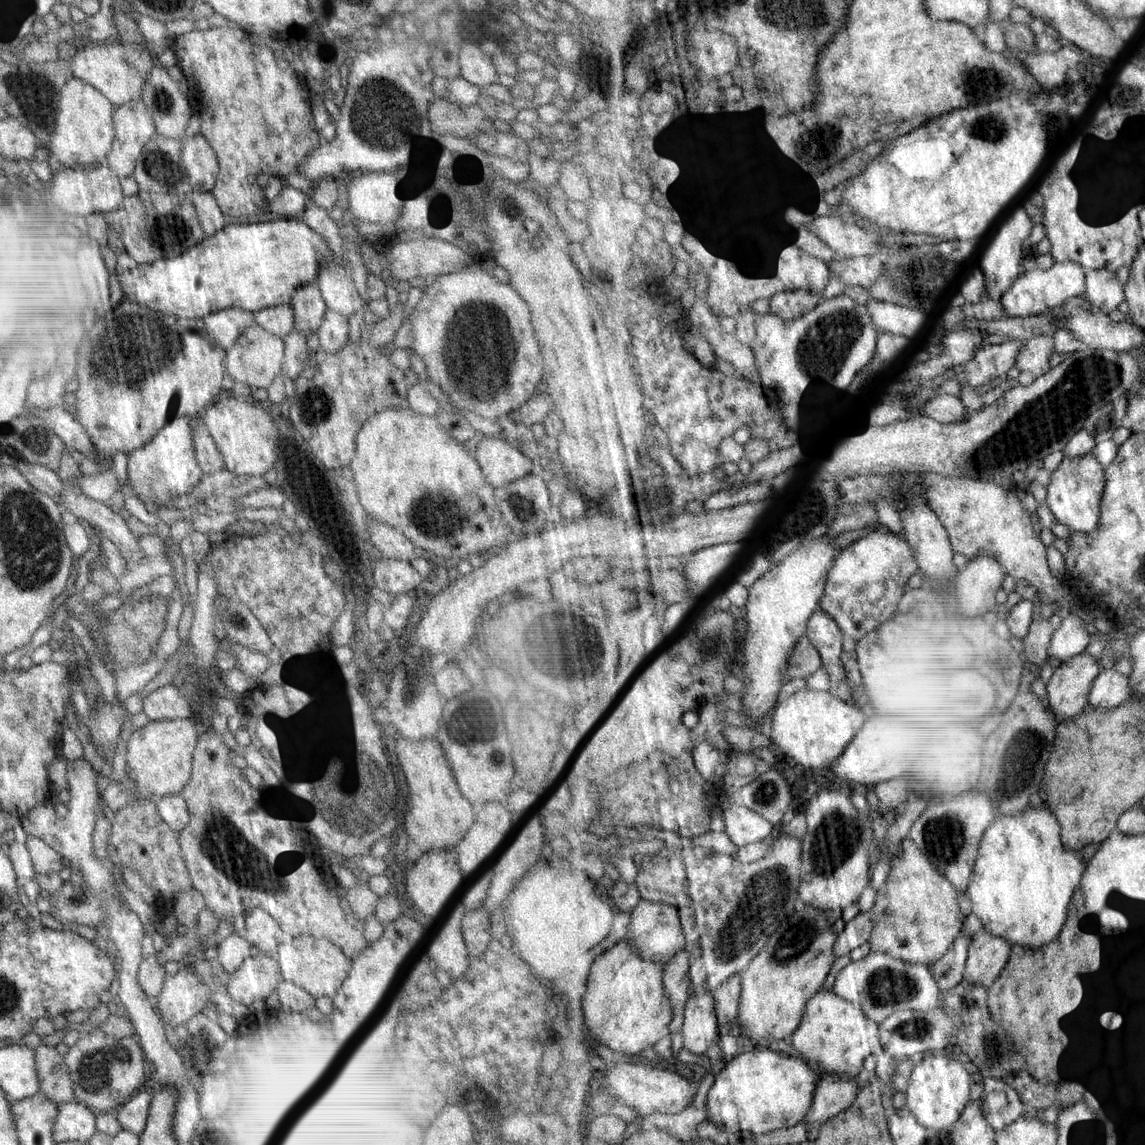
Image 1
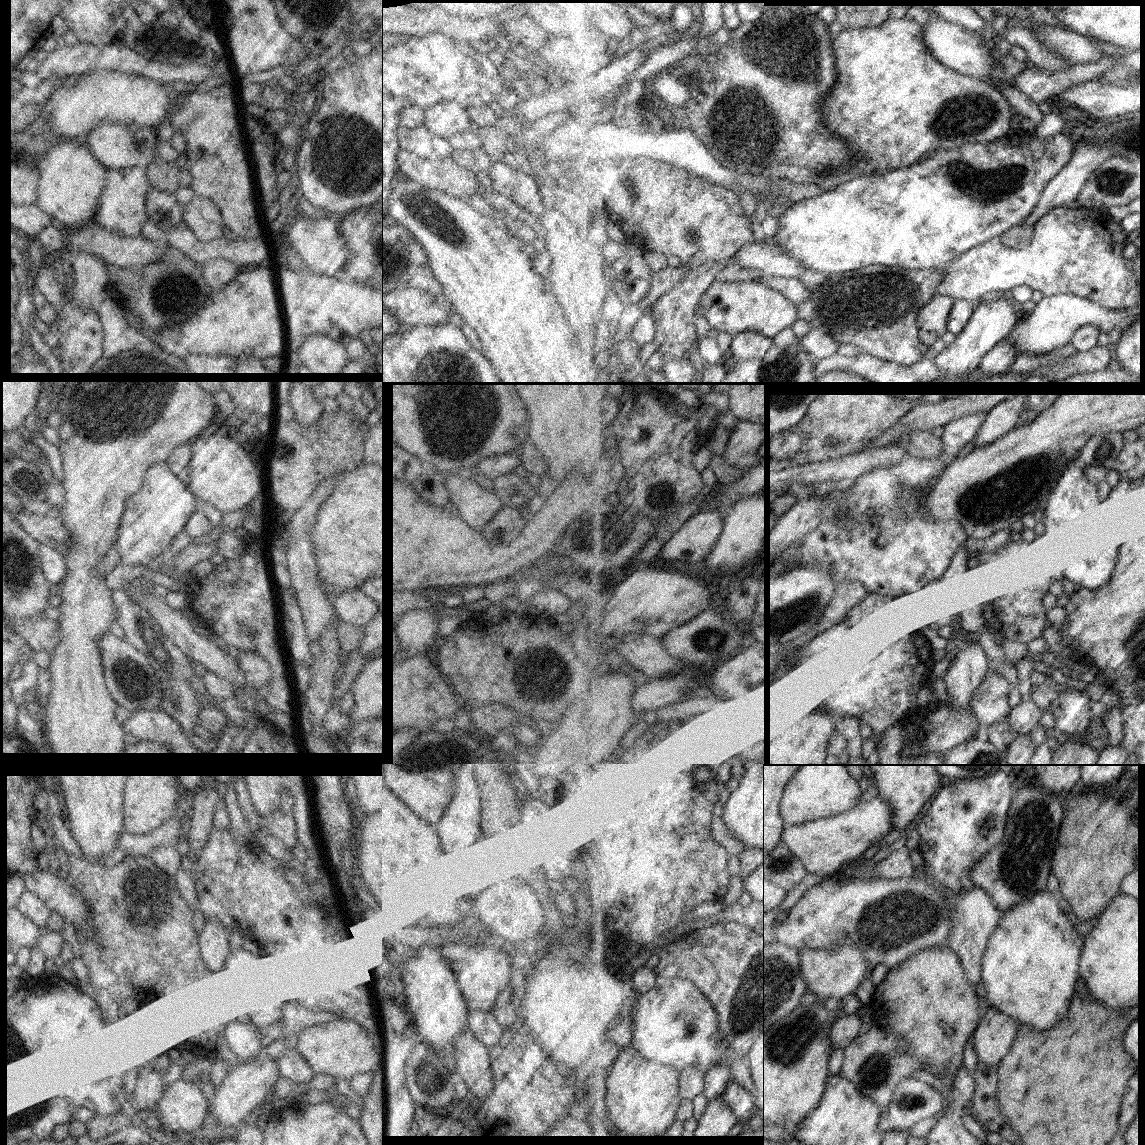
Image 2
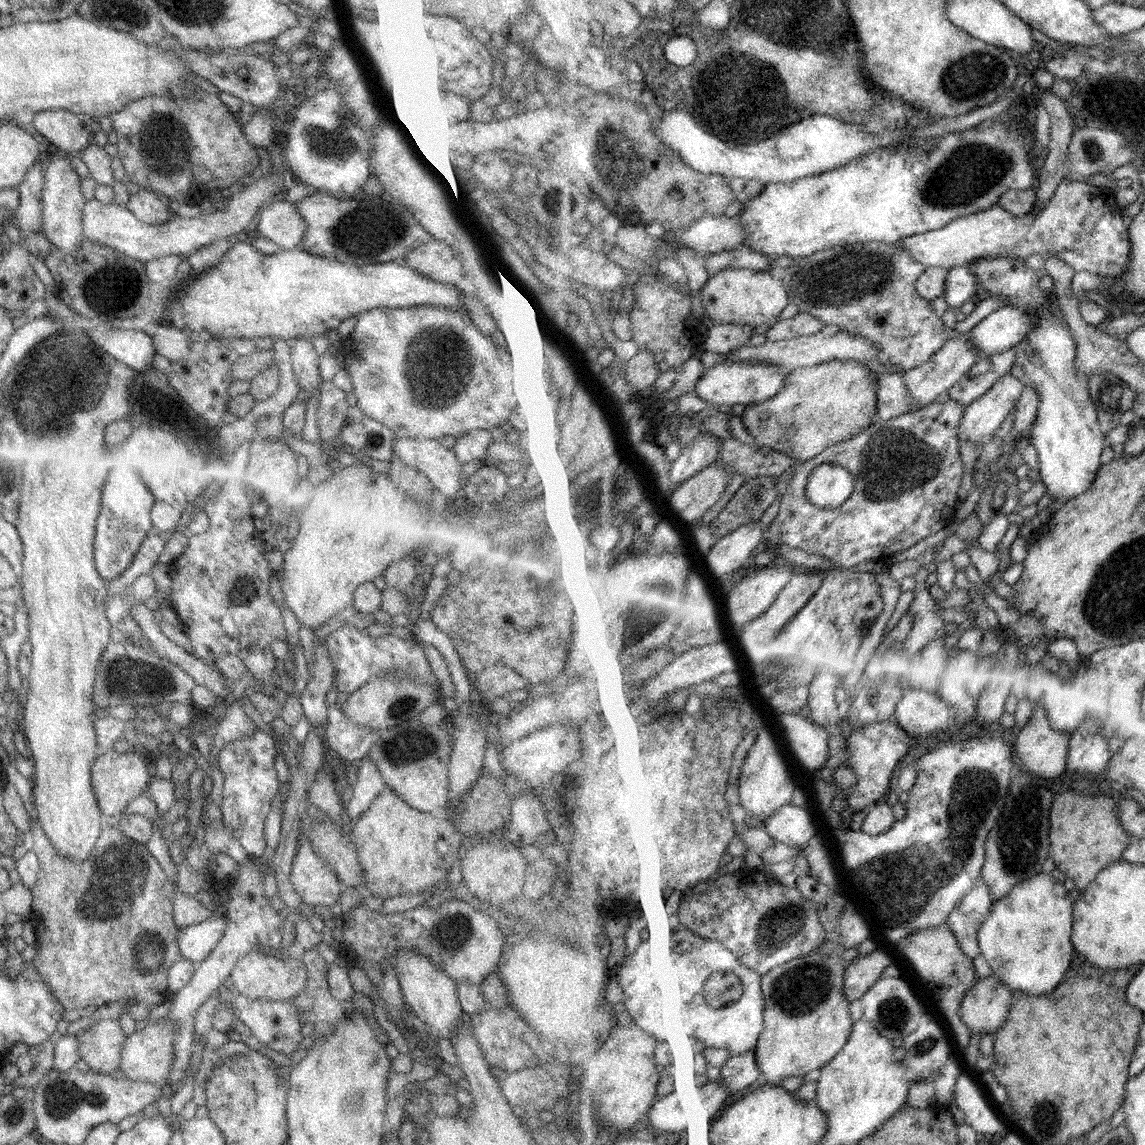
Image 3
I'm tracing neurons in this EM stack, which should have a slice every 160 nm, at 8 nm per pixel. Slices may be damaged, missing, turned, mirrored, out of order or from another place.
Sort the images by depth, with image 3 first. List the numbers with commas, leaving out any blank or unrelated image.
3, 2, 1

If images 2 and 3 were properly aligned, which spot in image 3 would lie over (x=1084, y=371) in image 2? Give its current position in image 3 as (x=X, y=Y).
(x=1101, y=343)

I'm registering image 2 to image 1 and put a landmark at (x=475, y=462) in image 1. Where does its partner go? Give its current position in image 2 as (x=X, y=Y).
(x=460, y=505)

